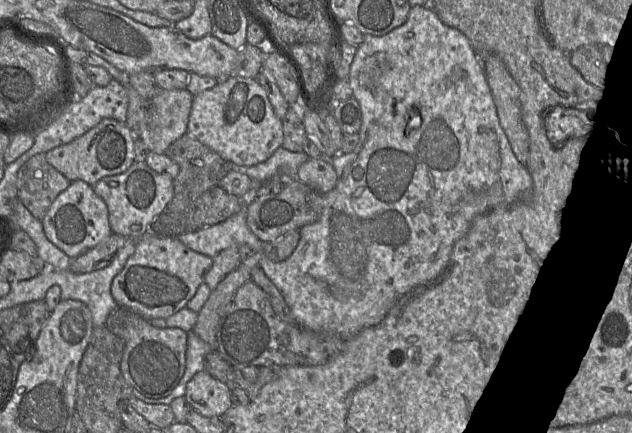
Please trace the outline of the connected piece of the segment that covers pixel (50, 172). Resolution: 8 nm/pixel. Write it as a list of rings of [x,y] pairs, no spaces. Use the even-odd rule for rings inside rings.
[[[39,153],[18,170],[17,198],[35,218],[42,221],[52,202],[70,183],[46,161],[45,153]]]

